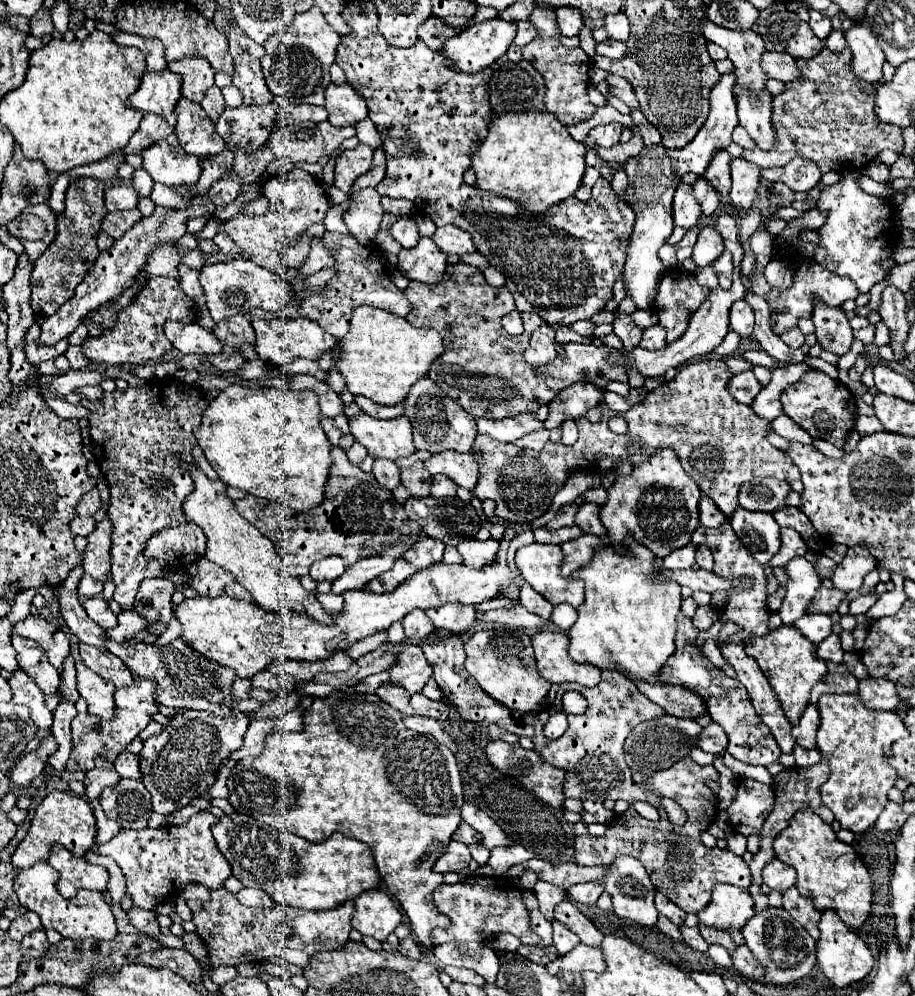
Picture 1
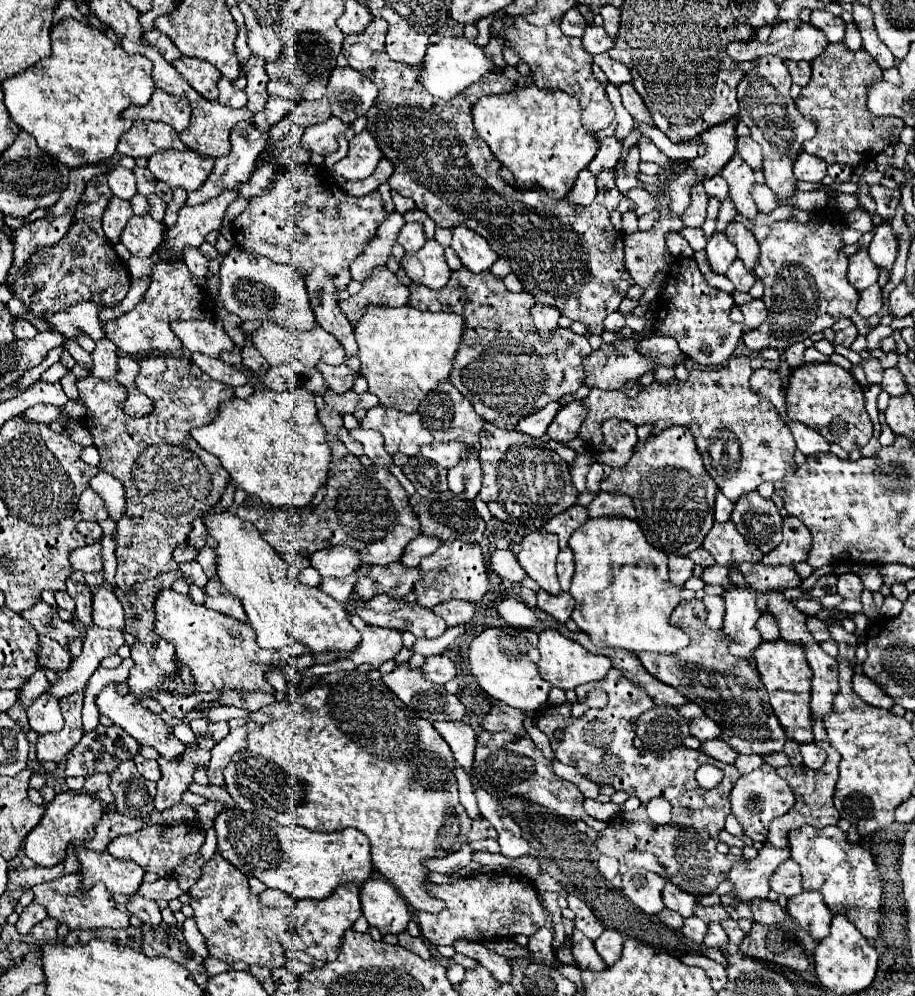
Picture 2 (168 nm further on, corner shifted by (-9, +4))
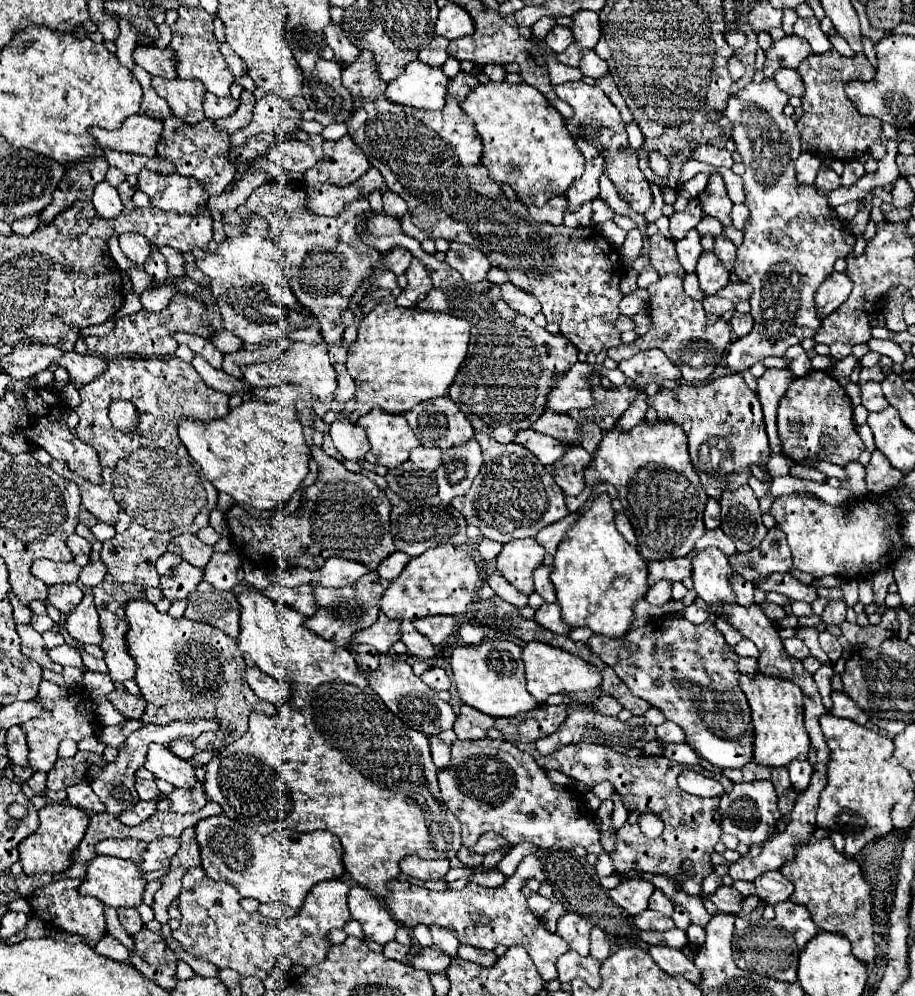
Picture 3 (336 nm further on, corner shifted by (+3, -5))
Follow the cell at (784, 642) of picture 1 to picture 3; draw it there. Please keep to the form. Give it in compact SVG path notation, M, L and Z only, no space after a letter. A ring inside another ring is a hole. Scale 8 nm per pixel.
M756 672L752 676L740 674L740 688L744 690L756 734L756 762L764 766L788 766L790 760L804 760L810 750L810 738L804 728L804 694L792 680L766 676Z

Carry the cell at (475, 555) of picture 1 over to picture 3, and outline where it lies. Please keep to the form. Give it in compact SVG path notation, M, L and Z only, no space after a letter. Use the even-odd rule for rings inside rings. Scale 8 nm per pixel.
M494 572L488 576L488 584L490 588L506 602L514 604L514 606L526 606L528 604L528 596L526 594L520 594L500 572Z

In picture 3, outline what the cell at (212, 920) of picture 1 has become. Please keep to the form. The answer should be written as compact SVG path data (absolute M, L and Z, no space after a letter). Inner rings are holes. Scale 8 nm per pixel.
M196 866L182 878L182 892L178 896L182 920L180 928L174 930L172 936L194 958L208 960L218 968L232 968L242 976L258 976L264 980L272 972L276 958L282 954L304 968L318 966L326 960L328 948L332 946L328 932L344 928L352 918L346 906L348 890L348 884L342 880L320 882L310 890L304 906L294 918L282 918L276 922L270 916L260 918L258 912L250 914L242 910L238 904L240 894L230 884L208 878L202 866Z

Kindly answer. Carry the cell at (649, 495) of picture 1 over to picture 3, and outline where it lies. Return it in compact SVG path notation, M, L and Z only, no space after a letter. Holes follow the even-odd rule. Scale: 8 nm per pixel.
M640 422L630 432L622 434L618 430L608 432L594 458L592 464L586 470L586 484L596 486L600 482L612 484L618 490L618 498L624 506L624 514L628 516L638 542L638 552L646 560L664 560L664 558L682 558L688 556L696 544L698 538L704 536L706 528L702 524L702 512L708 502L708 496L698 480L698 474L690 462L688 456L688 444L686 434L680 430L680 426L672 424L644 424Z

